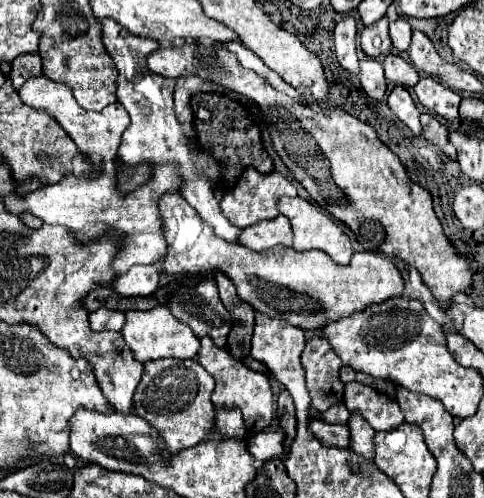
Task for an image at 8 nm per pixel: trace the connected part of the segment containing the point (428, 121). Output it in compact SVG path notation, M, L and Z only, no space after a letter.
M422 114L422 116L420 116L420 122L422 122L422 128L424 128L422 136L424 136L430 144L438 146L450 160L456 160L456 150L454 150L454 146L448 142L448 130L444 128L444 124L442 124L438 118L428 116L428 114Z

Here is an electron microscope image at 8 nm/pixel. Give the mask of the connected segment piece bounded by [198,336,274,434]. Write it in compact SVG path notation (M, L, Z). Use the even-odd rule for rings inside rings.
M204 336L200 342L202 342L202 346L198 352L198 364L202 364L202 368L216 380L212 404L216 408L222 408L222 406L240 408L246 430L252 430L252 434L264 430L272 422L272 416L274 416L274 398L272 398L272 388L270 388L268 376L246 368L244 362L230 356L228 350L216 348L214 342L208 340L208 336Z

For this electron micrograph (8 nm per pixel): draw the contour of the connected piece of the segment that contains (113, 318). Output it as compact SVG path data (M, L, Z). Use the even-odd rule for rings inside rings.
M100 308L90 312L88 316L90 328L94 332L102 332L102 330L122 330L124 326L124 314L118 310L108 310L108 308Z

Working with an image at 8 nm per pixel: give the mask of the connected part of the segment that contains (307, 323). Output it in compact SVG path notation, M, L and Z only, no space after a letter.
M164 192L158 204L168 242L168 252L158 262L162 274L214 280L216 272L222 272L234 282L240 300L266 316L282 318L302 330L322 328L328 320L340 320L370 304L404 294L404 278L398 266L378 252L356 252L346 266L336 264L320 250L296 252L290 246L280 246L256 252L220 240L178 192Z

